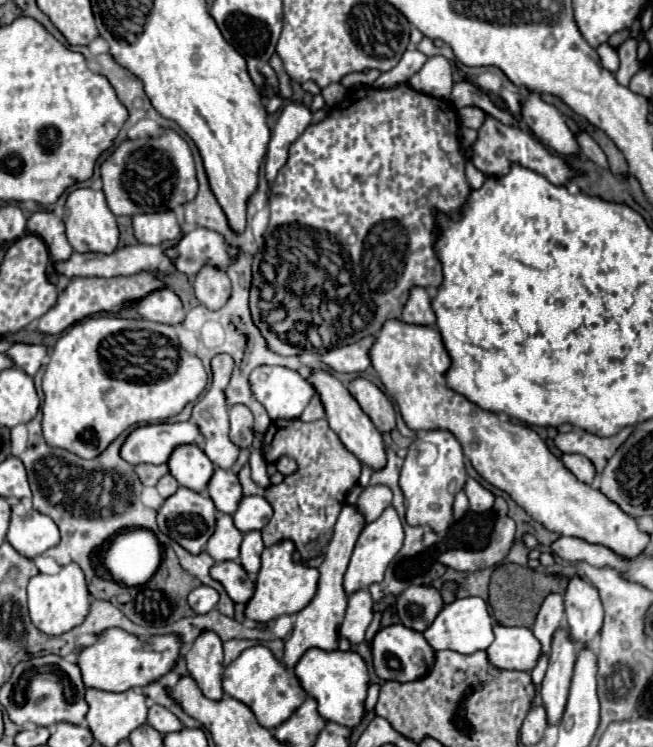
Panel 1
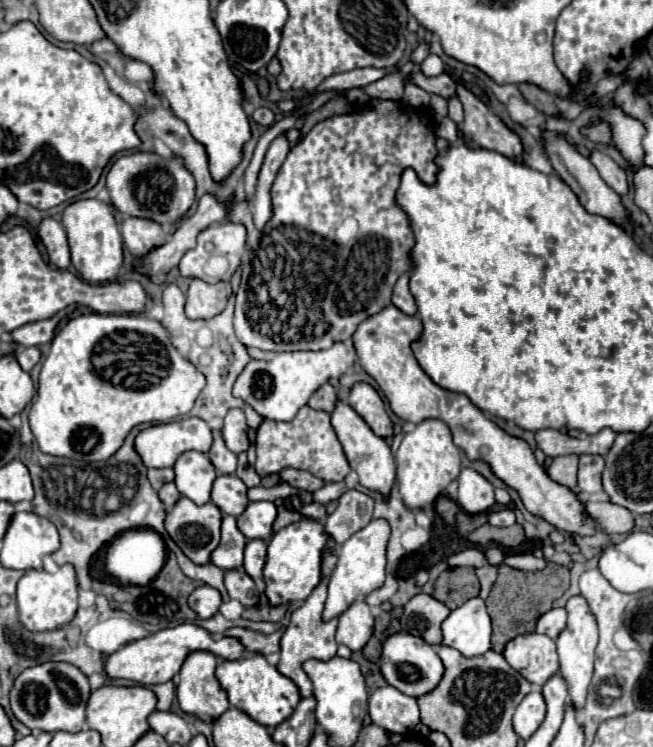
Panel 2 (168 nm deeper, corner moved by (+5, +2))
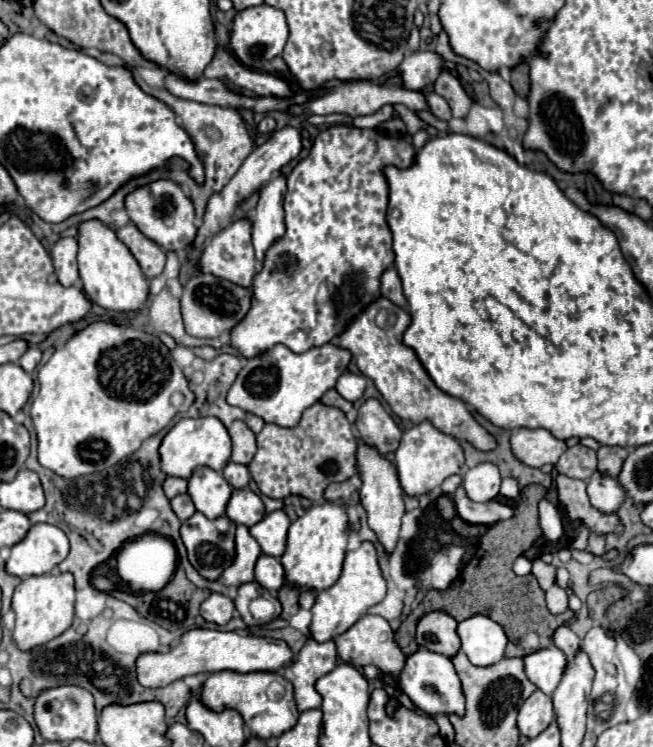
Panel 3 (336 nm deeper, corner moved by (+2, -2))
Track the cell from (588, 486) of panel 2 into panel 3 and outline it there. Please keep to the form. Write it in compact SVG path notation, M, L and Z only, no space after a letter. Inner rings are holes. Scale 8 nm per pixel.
M599 472L589 478L587 494L591 504L603 514L617 514L625 502L625 488L611 476L599 476Z

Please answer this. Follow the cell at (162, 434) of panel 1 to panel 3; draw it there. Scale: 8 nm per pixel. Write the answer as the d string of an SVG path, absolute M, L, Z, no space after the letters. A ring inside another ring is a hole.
M213 416L181 418L169 430L169 434L163 438L163 442L159 446L159 454L161 454L163 472L167 472L167 476L189 478L193 474L193 470L199 466L209 466L209 468L221 472L231 458L231 436L219 418L213 418Z

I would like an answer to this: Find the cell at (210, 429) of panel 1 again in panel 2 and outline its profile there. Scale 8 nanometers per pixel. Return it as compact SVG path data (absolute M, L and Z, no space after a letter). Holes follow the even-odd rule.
M212 430L212 434L214 434L214 442L212 442L212 448L206 452L206 456L210 458L218 474L234 474L236 464L238 464L236 454L226 448L220 430Z

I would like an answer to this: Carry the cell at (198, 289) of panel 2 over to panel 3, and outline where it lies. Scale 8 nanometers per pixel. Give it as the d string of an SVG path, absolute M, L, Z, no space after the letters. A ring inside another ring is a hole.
M213 274L193 276L181 296L181 314L185 320L185 330L195 338L219 338L225 330L237 326L251 308L251 290L237 286L235 282L217 278Z

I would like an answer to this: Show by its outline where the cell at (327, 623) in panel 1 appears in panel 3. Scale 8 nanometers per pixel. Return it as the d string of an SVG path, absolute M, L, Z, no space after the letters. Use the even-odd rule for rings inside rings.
M309 638L297 656L299 660L295 660L291 668L285 668L283 676L293 684L299 712L305 712L319 708L321 696L315 690L315 682L335 668L337 648L333 640L319 644Z

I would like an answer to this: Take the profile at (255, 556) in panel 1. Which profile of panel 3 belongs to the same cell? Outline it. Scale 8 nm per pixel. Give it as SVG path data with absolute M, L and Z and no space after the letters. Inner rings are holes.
M263 554L255 566L255 580L267 590L279 590L281 586L285 586L285 570L279 558Z

